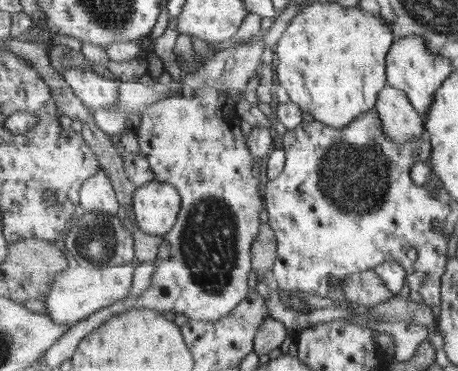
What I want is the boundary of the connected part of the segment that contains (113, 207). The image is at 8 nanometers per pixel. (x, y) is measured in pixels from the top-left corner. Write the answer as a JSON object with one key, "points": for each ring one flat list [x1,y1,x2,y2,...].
{"points":[[101,171,81,187,80,205,90,216,99,213,119,213,121,205,105,171]]}

